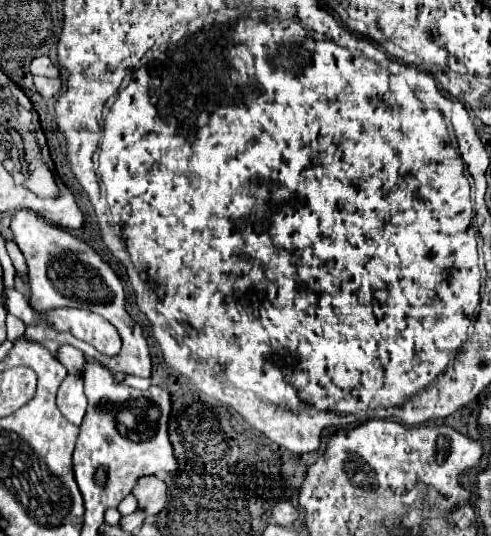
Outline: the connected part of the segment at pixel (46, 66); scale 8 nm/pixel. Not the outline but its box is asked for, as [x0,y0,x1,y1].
[30,57,58,77]

